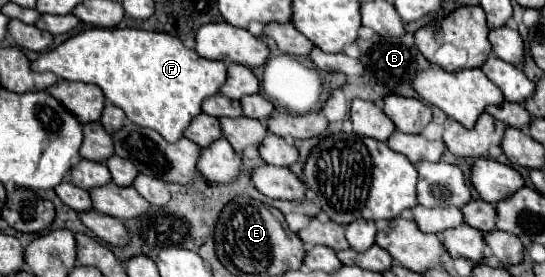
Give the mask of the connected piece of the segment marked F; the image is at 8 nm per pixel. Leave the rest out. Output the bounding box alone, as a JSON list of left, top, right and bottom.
[30,27,226,141]

